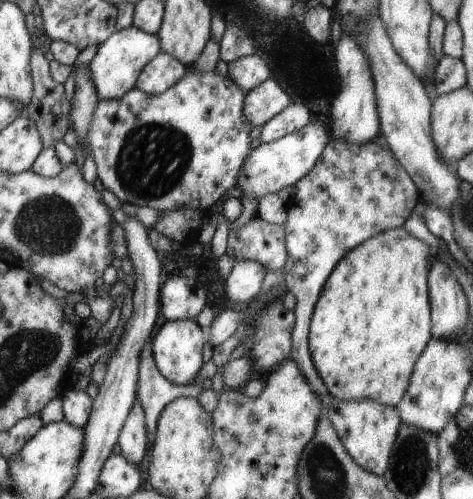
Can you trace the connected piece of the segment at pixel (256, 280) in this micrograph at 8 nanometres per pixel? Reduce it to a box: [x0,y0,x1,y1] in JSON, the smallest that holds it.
[223,260,267,305]

